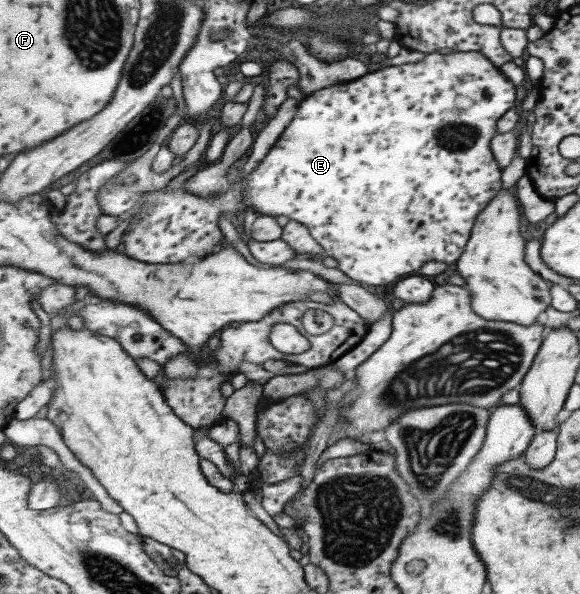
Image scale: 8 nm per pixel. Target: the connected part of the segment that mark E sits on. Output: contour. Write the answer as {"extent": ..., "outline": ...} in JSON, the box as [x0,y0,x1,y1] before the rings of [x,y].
{"extent":[123,51,517,286],"outline":[[[454,51],[450,54],[441,54],[441,52],[426,54],[423,60],[415,63],[406,63],[400,66],[389,65],[381,71],[369,72],[359,79],[320,89],[310,96],[304,97],[300,102],[299,110],[297,110],[297,115],[293,118],[291,125],[287,126],[279,141],[271,148],[257,169],[246,177],[246,182],[240,178],[239,182],[235,182],[227,193],[208,195],[208,197],[186,191],[186,187],[182,186],[173,192],[165,191],[165,187],[156,189],[156,191],[148,191],[144,195],[142,203],[138,205],[141,211],[133,216],[134,218],[130,221],[127,232],[123,236],[125,253],[133,259],[151,264],[181,263],[205,258],[209,254],[222,250],[219,248],[223,243],[223,231],[219,228],[221,213],[226,213],[230,217],[235,215],[239,209],[245,211],[250,206],[263,216],[285,215],[291,220],[297,220],[306,225],[312,236],[322,245],[324,256],[333,257],[338,262],[337,268],[339,270],[350,279],[362,284],[387,286],[387,283],[398,282],[410,274],[418,273],[427,261],[443,261],[446,264],[457,263],[470,242],[478,215],[490,205],[494,197],[503,188],[503,169],[493,152],[492,141],[498,134],[499,119],[507,114],[507,111],[513,109],[515,103],[517,103],[517,87],[502,72],[500,67],[495,66],[481,52]]]}

